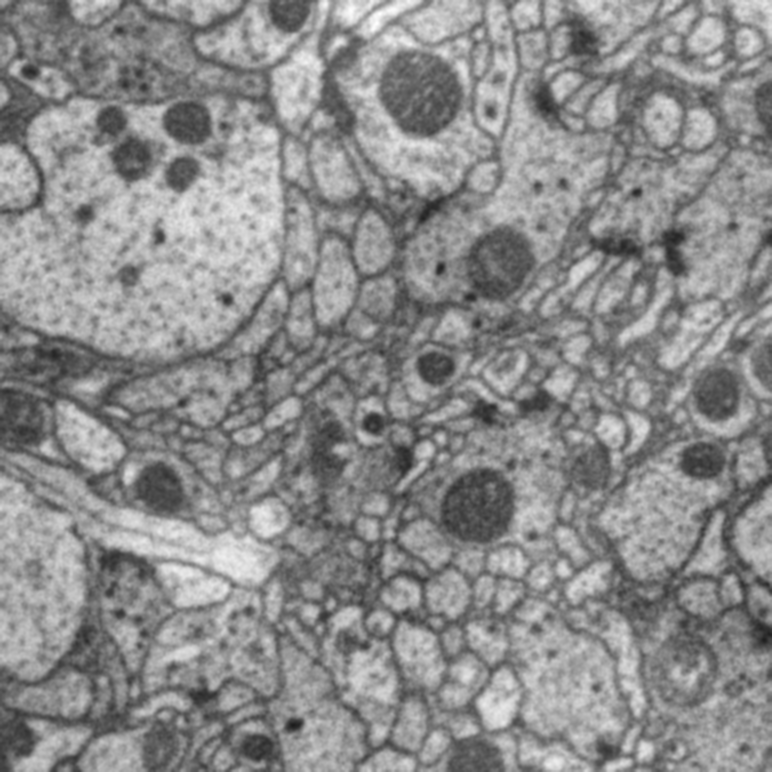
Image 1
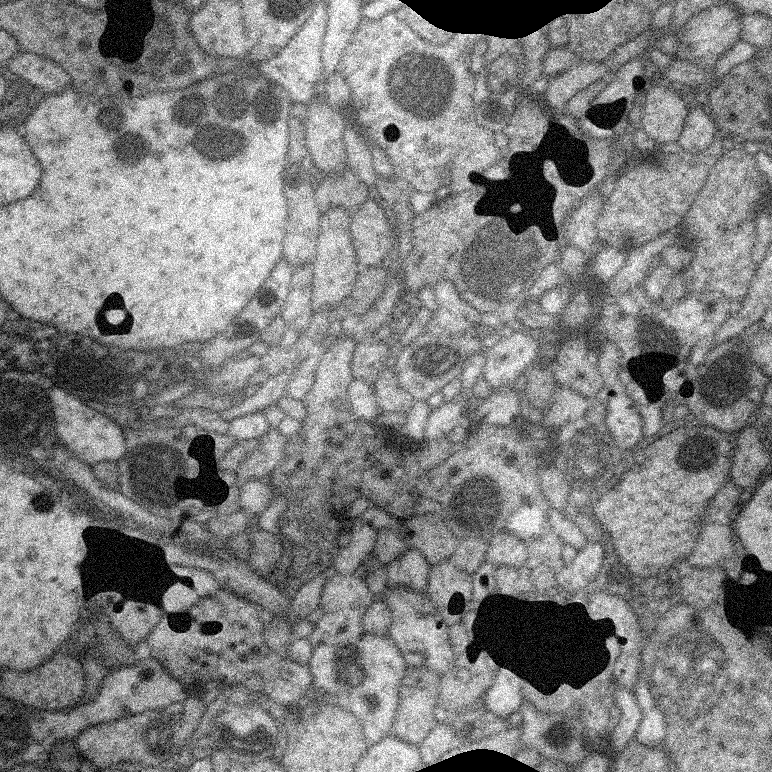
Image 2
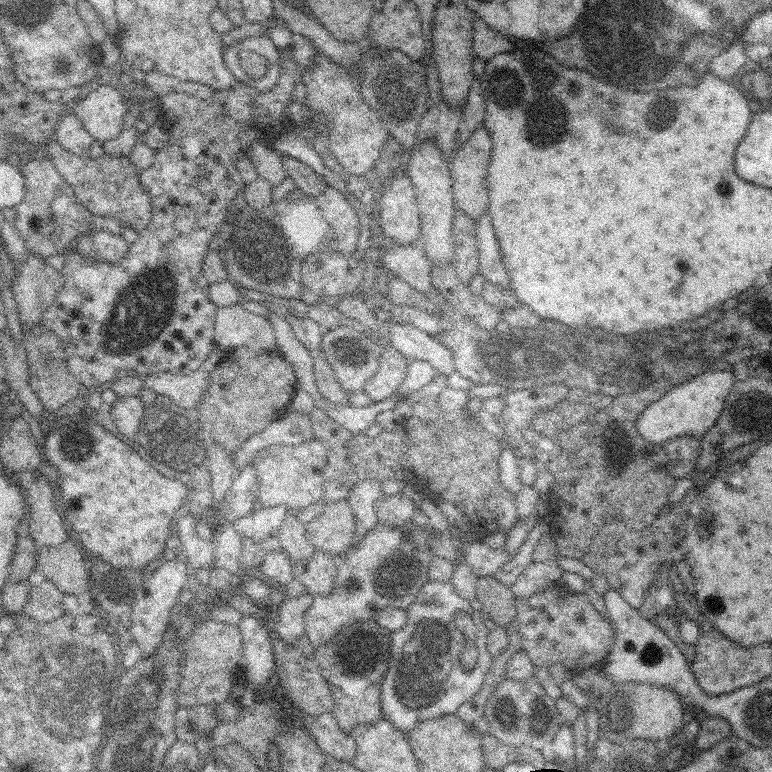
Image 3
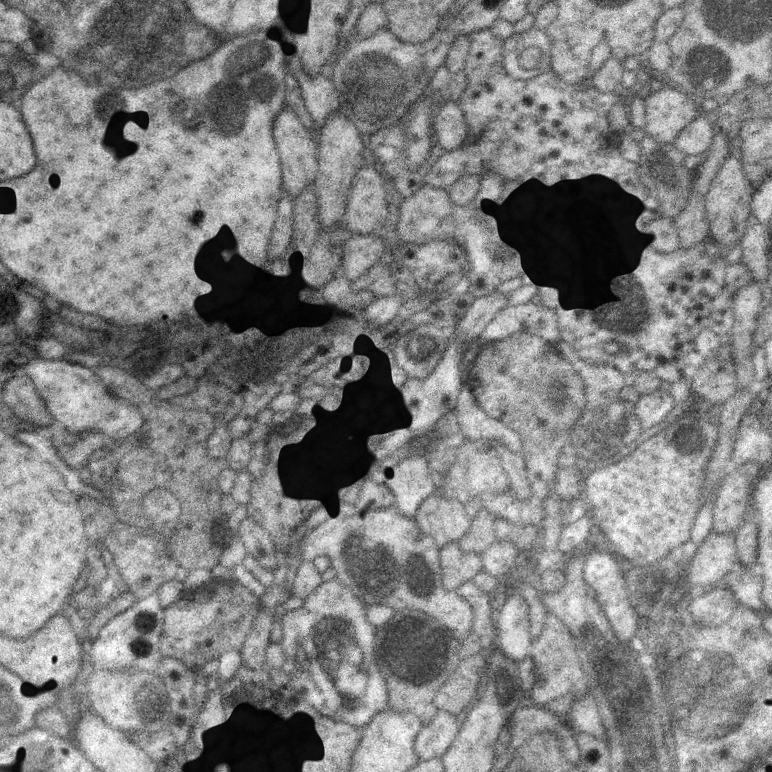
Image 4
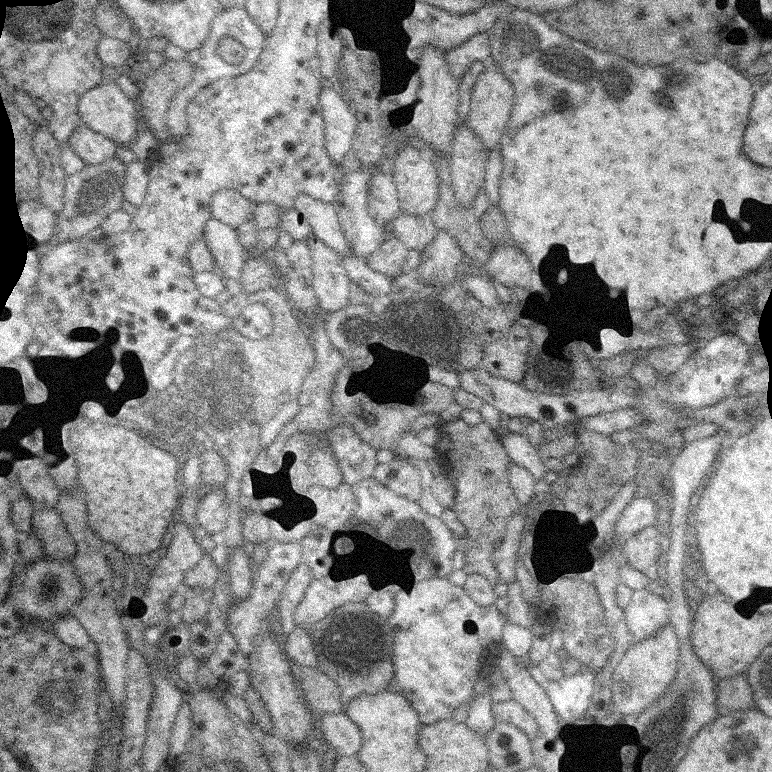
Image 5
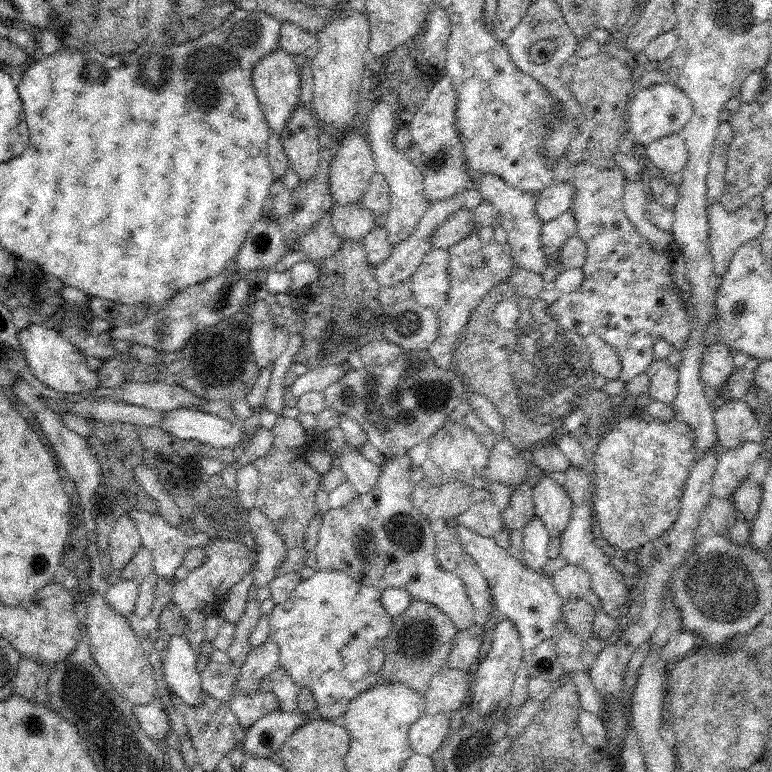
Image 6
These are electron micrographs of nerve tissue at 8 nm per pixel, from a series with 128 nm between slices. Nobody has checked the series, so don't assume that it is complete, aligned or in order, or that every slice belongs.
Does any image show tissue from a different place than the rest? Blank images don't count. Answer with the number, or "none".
none

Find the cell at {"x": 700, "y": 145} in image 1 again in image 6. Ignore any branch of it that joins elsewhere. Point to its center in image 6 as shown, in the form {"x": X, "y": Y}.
{"x": 669, "y": 155}

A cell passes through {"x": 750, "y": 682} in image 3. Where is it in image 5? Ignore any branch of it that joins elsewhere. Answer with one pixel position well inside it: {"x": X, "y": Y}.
{"x": 721, "y": 637}

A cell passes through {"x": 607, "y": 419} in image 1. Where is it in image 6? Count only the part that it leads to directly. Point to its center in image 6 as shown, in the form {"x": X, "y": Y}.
{"x": 665, "y": 379}

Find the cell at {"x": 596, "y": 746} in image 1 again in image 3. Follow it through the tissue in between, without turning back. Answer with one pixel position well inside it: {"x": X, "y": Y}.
{"x": 212, "y": 655}

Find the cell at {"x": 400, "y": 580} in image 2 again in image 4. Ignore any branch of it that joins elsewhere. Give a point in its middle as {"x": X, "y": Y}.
{"x": 410, "y": 481}

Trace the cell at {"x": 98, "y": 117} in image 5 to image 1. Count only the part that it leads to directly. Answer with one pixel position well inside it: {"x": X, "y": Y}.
{"x": 662, "y": 116}

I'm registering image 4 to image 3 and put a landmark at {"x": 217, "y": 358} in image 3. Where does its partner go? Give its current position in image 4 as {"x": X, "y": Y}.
{"x": 554, "y": 358}

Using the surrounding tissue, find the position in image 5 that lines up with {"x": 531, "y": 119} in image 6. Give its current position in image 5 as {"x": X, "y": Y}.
{"x": 240, "y": 119}

